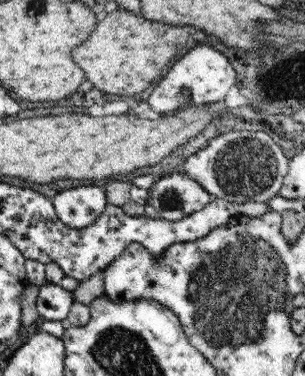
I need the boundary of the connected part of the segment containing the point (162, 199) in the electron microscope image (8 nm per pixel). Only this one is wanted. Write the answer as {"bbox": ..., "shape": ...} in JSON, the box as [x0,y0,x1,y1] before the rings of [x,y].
{"bbox":[148,168,213,222],"shape":[[[178,168],[157,175],[155,183],[150,190],[148,205],[152,205],[159,212],[160,218],[165,221],[177,222],[188,215],[203,209],[213,197],[206,192],[196,181],[189,179]]]}

